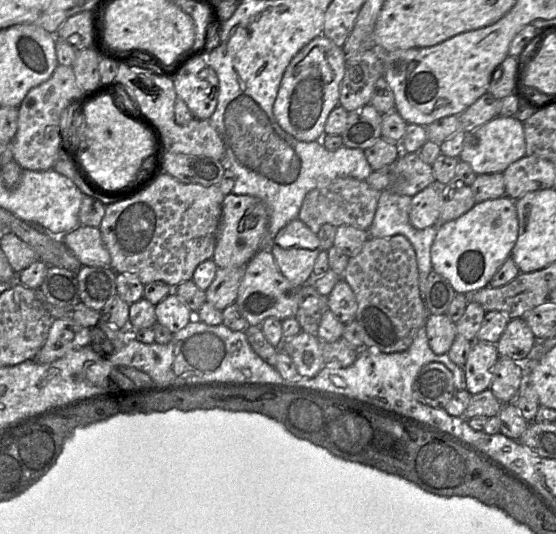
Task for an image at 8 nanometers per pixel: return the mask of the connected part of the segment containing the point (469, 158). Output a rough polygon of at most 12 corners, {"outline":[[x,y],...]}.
{"outline":[[498,115],[464,133],[458,159],[477,175],[526,155],[523,123]]}

